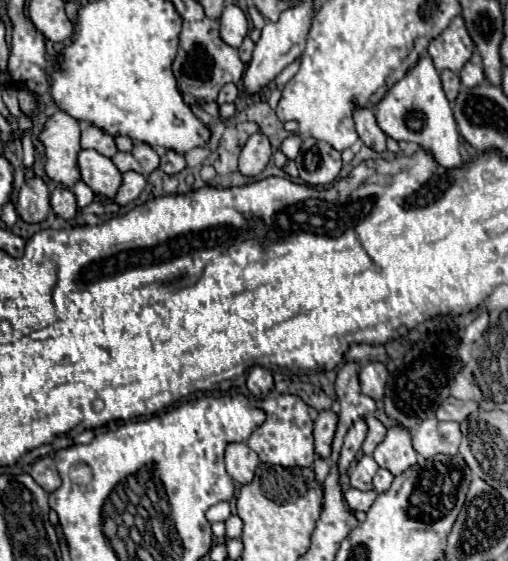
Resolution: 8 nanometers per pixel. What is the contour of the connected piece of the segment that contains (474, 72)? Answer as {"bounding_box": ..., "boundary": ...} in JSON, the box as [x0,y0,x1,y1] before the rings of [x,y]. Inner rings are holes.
{"bounding_box":[460,54,484,88],"boundary":[[[472,54],[472,58],[464,64],[464,68],[460,70],[460,82],[466,88],[478,86],[480,82],[484,82],[484,70],[482,70],[482,58],[480,54]]]}

